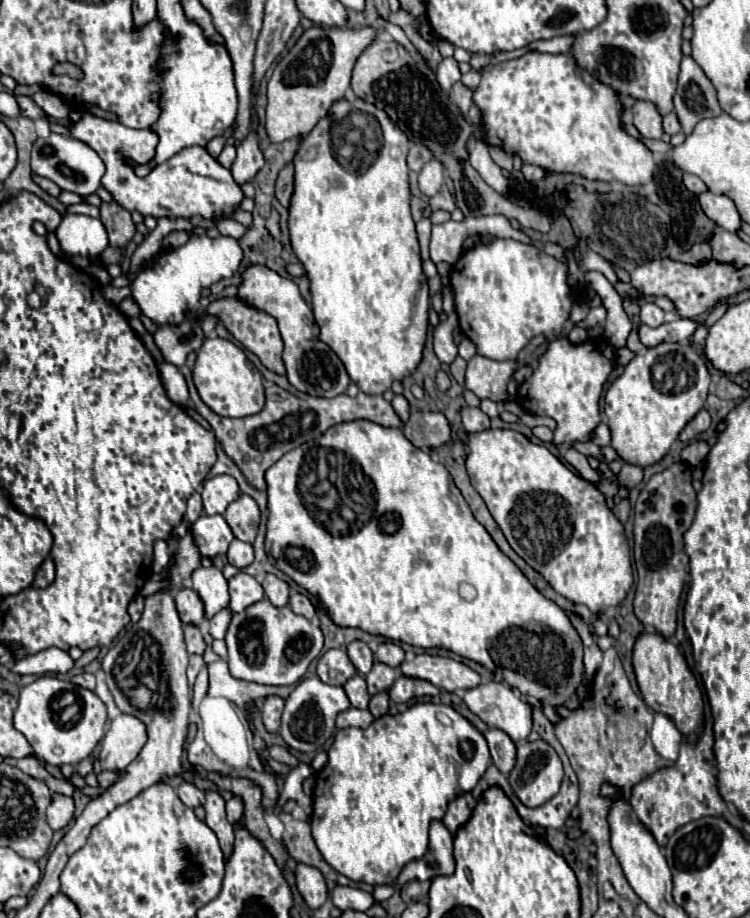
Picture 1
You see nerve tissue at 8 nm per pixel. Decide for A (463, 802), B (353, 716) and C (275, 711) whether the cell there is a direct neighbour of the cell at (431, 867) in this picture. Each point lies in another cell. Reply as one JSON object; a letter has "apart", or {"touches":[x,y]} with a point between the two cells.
{"A":{"touches":[446,827]},"B":"apart","C":"apart"}

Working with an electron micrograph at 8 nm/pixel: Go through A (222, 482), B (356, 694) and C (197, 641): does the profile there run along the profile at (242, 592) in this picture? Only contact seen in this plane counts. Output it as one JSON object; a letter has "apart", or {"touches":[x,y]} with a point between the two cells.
{"A":"apart","B":"apart","C":"apart"}

